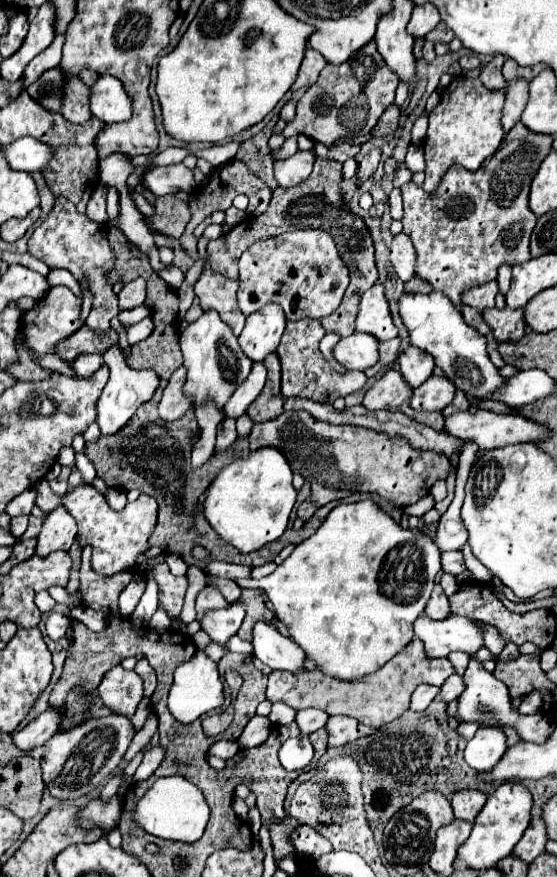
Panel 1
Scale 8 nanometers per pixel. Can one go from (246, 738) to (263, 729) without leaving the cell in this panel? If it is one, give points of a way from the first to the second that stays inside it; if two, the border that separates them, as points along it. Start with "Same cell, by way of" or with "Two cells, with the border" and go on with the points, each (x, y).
Same cell, by way of (261, 733)

